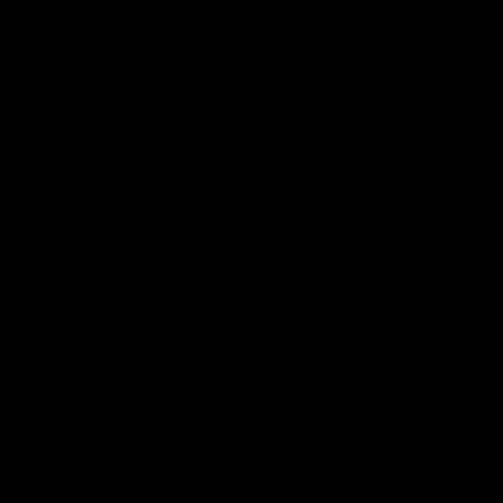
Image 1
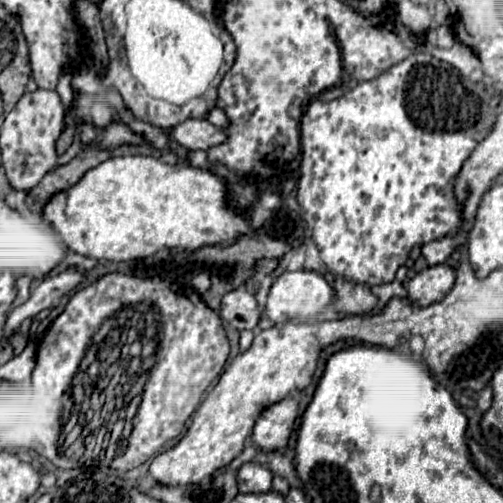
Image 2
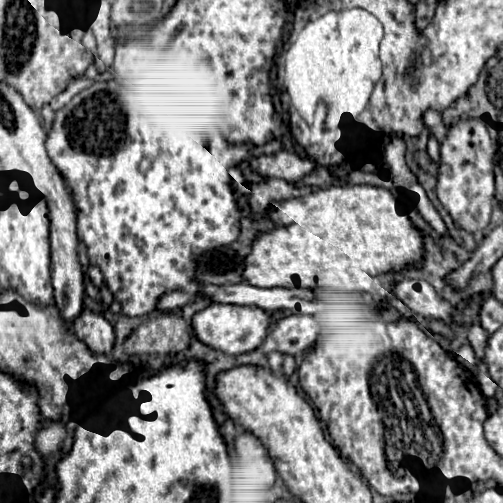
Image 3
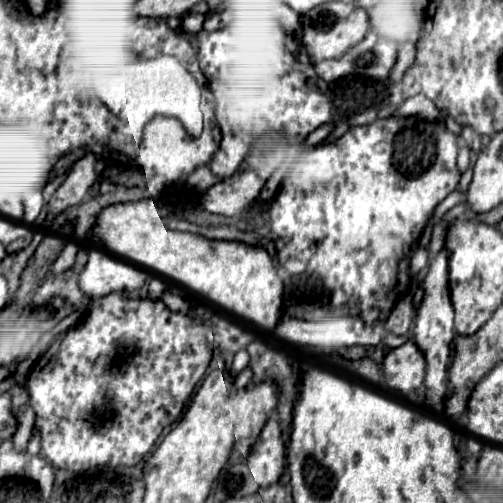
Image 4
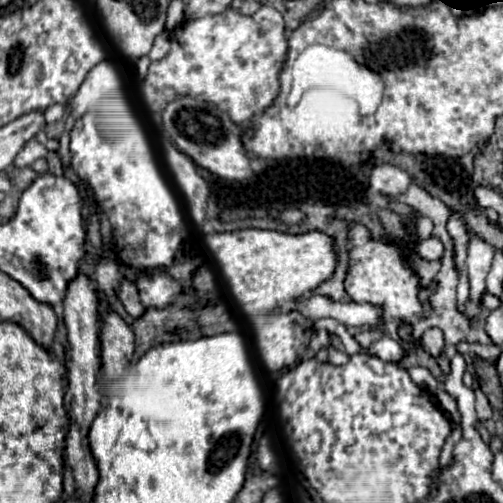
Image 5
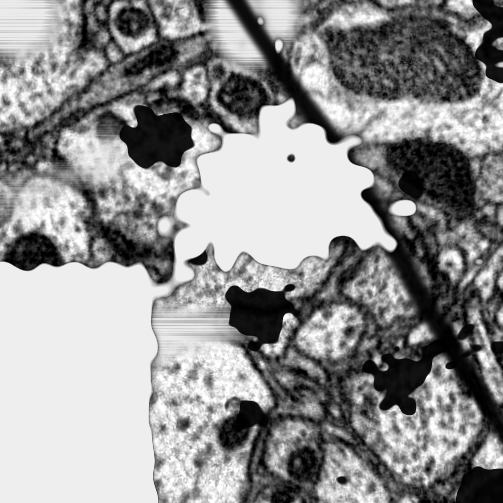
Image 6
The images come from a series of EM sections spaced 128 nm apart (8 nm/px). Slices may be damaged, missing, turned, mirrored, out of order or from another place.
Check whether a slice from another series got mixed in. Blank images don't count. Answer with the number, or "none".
none

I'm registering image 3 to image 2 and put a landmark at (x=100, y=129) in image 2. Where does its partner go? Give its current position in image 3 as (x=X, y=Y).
(x=395, y=153)

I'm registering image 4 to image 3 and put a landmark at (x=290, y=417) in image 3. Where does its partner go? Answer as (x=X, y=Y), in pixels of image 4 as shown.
(x=243, y=412)

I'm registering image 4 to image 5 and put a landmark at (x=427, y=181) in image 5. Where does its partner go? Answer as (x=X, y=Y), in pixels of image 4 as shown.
(x=53, y=179)

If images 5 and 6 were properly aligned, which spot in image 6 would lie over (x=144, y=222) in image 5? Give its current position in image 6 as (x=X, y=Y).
(x=141, y=222)

